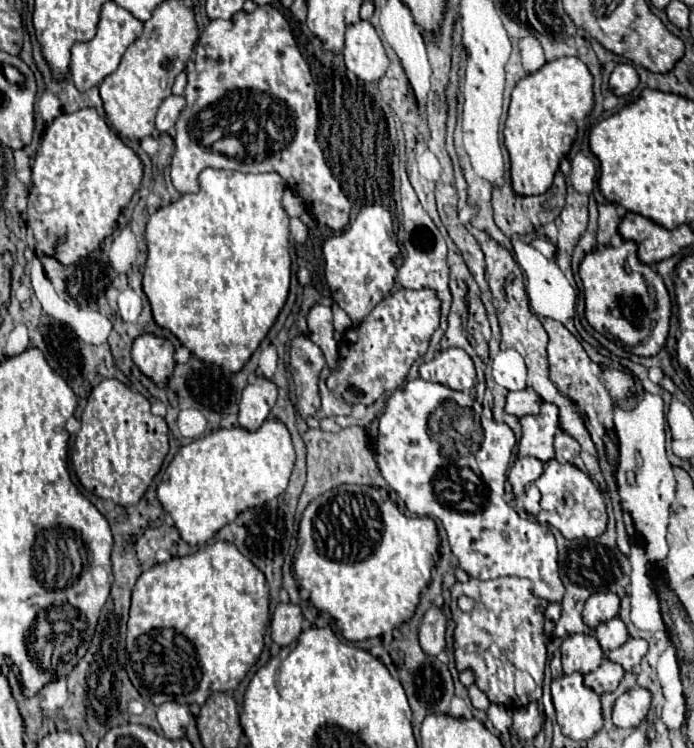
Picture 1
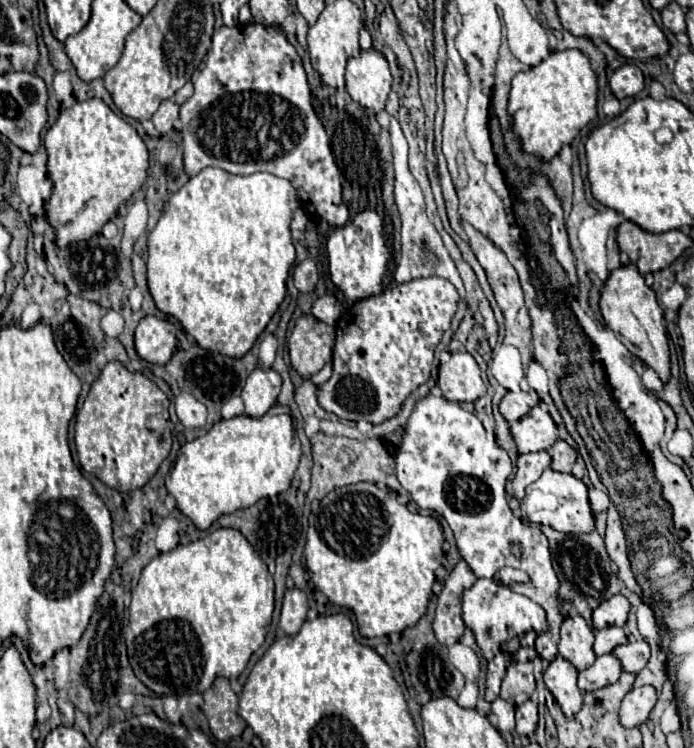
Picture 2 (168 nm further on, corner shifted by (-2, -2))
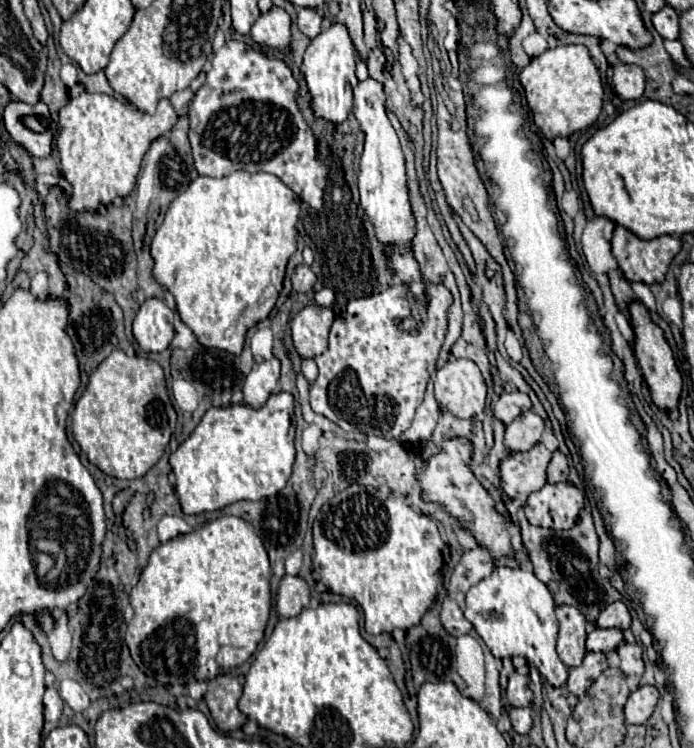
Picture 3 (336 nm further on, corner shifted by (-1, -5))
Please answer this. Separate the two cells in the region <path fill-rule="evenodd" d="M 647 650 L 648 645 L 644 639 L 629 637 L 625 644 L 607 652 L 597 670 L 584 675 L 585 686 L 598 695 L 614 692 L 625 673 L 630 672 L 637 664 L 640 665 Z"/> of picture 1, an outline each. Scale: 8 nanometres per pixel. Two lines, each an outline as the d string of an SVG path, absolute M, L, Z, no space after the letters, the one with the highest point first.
M629 637L625 644L607 652L605 656L611 662L620 664L626 672L630 672L634 666L640 665L641 659L648 652L647 650L648 645L644 639Z
M606 656L594 672L584 675L584 683L590 690L596 694L605 694L617 690L619 683L622 682L626 671L616 662L611 662Z

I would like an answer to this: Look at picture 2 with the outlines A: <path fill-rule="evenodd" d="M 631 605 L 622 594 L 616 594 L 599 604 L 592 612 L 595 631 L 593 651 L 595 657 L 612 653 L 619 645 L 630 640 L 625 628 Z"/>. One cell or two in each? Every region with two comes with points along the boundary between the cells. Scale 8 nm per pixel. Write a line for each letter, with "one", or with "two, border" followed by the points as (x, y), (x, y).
A: two, border (623, 628), (617, 625), (607, 625), (595, 630)

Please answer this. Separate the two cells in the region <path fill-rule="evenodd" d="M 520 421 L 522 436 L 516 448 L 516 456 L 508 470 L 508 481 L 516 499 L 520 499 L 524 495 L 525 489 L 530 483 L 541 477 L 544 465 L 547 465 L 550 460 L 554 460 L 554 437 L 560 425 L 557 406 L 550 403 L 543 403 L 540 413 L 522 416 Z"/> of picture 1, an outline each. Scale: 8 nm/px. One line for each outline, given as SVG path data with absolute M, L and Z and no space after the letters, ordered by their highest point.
M543 403L540 413L520 418L522 436L516 456L537 458L543 465L554 460L554 437L559 428L557 406Z
M515 456L508 470L508 481L513 489L514 498L520 499L526 487L541 477L543 471L543 462L537 458Z

